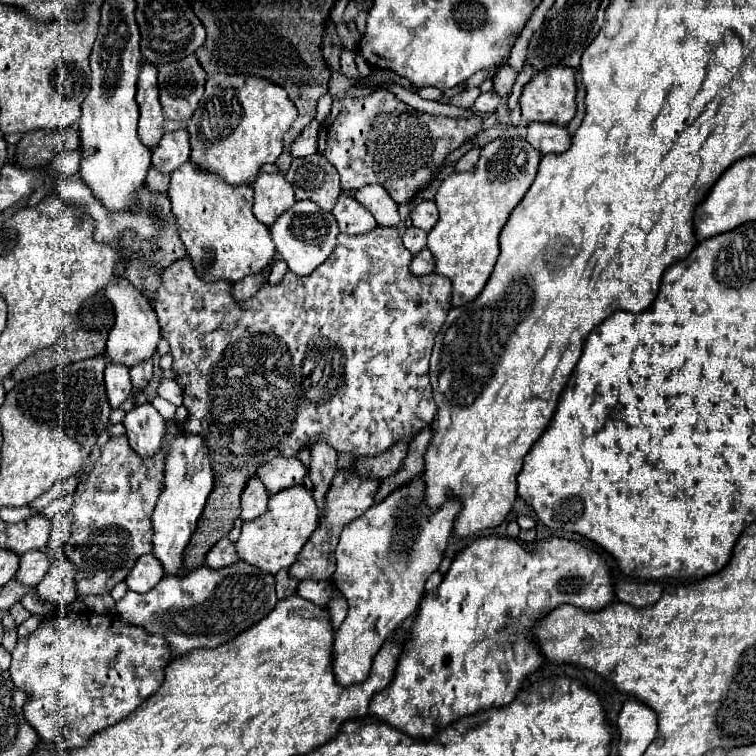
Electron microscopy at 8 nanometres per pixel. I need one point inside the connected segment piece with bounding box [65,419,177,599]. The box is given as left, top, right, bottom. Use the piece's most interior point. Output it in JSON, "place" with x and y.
{"place":[111,513]}

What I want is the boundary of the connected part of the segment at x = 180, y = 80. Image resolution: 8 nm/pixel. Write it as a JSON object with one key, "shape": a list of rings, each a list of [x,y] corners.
{"shape":[[[195,55],[181,61],[159,65],[159,101],[165,119],[187,119],[199,105],[205,87],[205,71]]]}

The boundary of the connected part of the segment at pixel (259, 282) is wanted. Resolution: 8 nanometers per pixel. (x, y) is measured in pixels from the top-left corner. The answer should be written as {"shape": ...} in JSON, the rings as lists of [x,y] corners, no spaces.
{"shape":[[[265,271],[255,273],[255,275],[247,275],[245,279],[241,279],[241,281],[235,283],[235,287],[233,287],[233,297],[235,297],[237,301],[249,299],[249,297],[255,295],[255,291],[257,291],[259,287],[263,287],[265,283],[267,283],[267,275],[265,275]]]}

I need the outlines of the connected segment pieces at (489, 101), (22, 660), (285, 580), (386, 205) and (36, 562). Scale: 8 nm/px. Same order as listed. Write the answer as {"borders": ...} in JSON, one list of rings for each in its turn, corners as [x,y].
{"borders":[[[[489,91],[489,93],[481,93],[477,101],[469,107],[469,111],[483,115],[483,113],[493,113],[499,105],[501,105],[501,97],[497,95],[497,91]]],[[[83,613],[79,619],[59,617],[45,621],[29,637],[19,639],[11,655],[11,679],[21,691],[27,693],[27,703],[23,705],[27,723],[43,741],[65,743],[67,749],[83,747],[91,735],[115,725],[119,719],[125,719],[125,715],[135,711],[139,703],[161,687],[163,669],[171,661],[165,639],[145,633],[141,627],[125,625],[115,615],[109,617],[95,613]]],[[[289,569],[279,571],[279,573],[275,575],[275,579],[277,579],[277,597],[279,597],[279,599],[285,599],[285,597],[293,595],[295,589],[297,589],[297,585],[299,585],[299,581],[289,575]]],[[[365,185],[355,193],[355,199],[371,211],[375,221],[381,227],[393,227],[399,223],[397,203],[389,197],[389,193],[381,185]]],[[[35,551],[33,555],[25,555],[21,559],[19,569],[15,573],[15,581],[23,587],[37,587],[37,583],[49,571],[49,555],[47,551]]]]}

